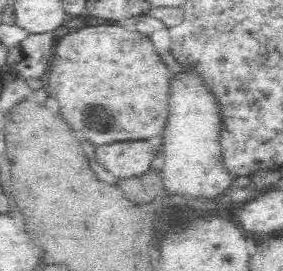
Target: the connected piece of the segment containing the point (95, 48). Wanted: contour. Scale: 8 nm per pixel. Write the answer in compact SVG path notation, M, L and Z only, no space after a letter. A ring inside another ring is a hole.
M92 24L88 28L78 26L80 30L70 30L58 37L54 44L53 58L44 86L47 96L58 100L60 117L68 124L76 124L72 128L82 130L86 140L94 146L110 142L141 140L146 141L154 136L162 137L169 117L170 70L158 58L158 53L148 36L132 28L124 28L114 24ZM94 104L108 106L108 122L98 122L98 112Z

